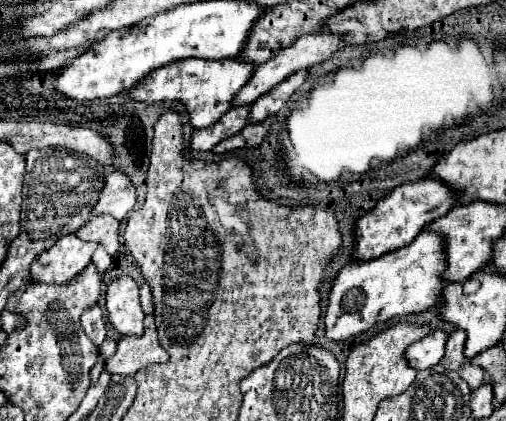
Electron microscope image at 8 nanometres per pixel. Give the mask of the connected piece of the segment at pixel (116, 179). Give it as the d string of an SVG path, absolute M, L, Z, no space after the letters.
M113 170L113 172L105 174L105 184L103 184L99 200L93 208L93 214L95 216L109 214L117 222L121 222L133 210L135 202L137 202L137 198L135 198L135 188L133 188L131 180L127 180L127 176L123 172Z

